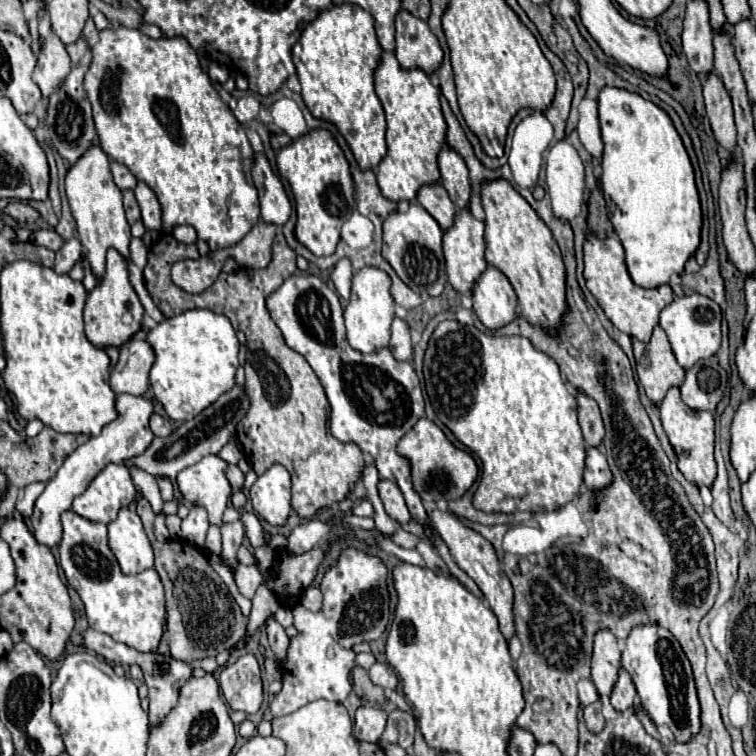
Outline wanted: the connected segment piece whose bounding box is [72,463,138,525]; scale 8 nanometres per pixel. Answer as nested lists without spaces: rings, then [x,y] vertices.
[[[108,465],[100,471],[88,489],[74,499],[74,513],[94,523],[110,523],[122,507],[136,501],[136,485],[124,465]]]

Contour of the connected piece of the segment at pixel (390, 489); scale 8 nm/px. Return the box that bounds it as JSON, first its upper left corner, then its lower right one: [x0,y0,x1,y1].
[378,479,410,525]

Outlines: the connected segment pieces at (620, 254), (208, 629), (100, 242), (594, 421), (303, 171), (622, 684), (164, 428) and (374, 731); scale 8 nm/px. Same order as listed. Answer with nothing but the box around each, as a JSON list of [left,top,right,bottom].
[[584,235,674,343],[136,497,248,663],[64,145,130,279],[578,393,606,447],[276,129,354,257],[610,669,636,713],[150,415,172,437],[354,707,386,743]]

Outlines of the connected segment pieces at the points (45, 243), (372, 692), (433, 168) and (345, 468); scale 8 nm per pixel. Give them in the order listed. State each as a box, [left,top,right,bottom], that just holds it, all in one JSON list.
[[30,229,64,251],[352,667,386,705],[376,53,446,201],[144,231,364,519]]

